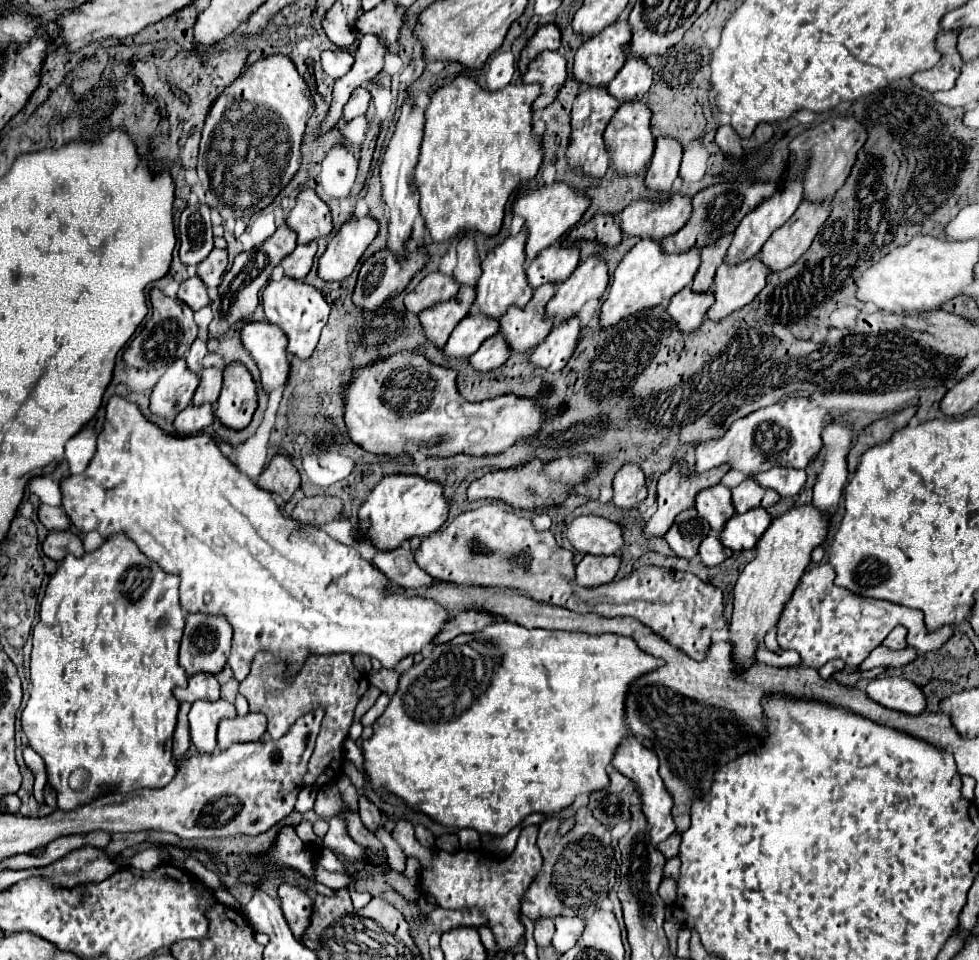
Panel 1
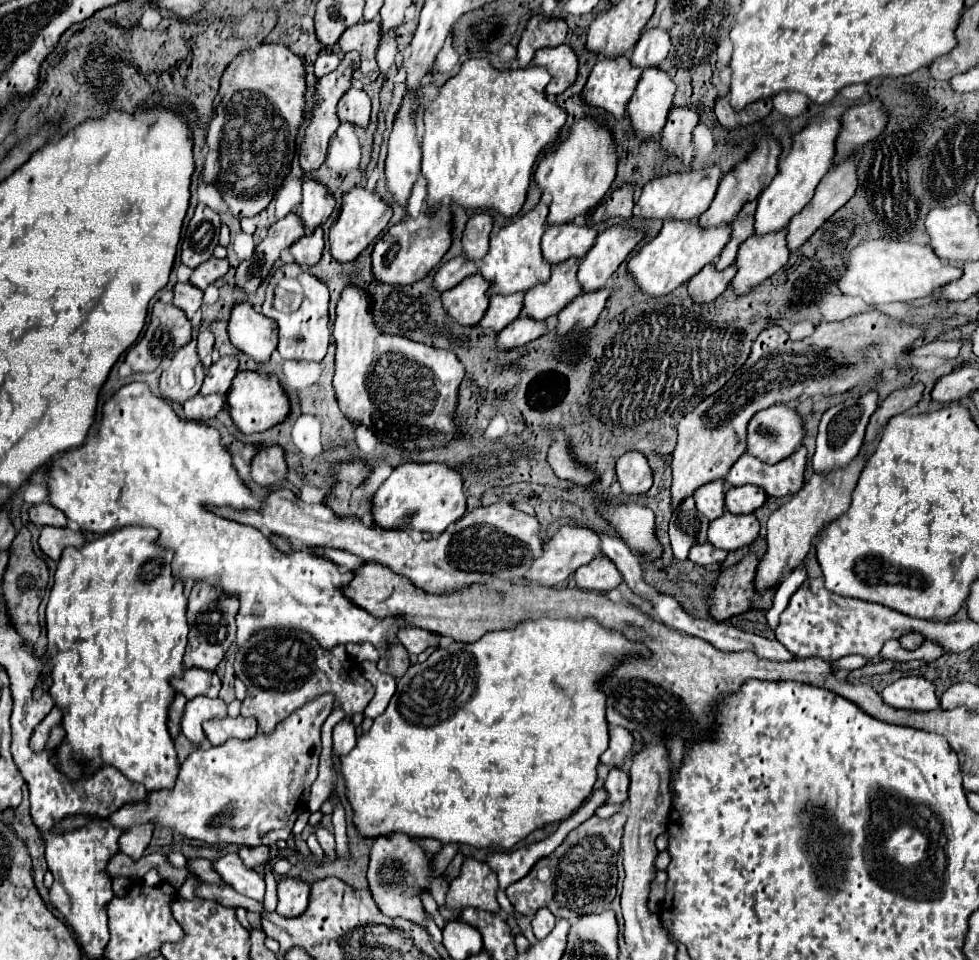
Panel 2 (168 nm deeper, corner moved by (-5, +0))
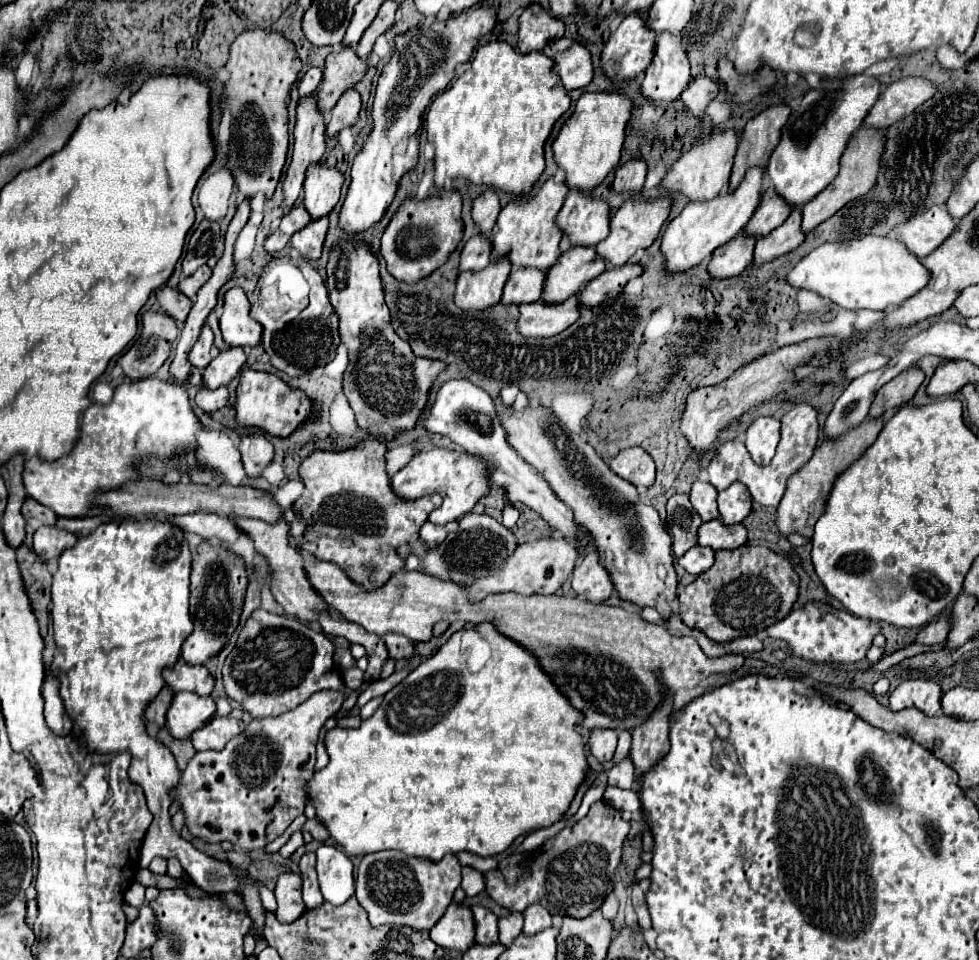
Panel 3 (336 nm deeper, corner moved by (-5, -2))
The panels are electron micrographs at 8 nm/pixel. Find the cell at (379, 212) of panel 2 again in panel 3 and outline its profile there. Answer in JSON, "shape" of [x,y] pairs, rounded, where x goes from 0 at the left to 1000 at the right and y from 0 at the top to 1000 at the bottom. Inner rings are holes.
{"shape":[[[482,7],[456,22],[441,22],[437,28],[421,30],[404,39],[404,53],[390,72],[382,101],[382,134],[360,172],[360,191],[347,218],[347,239],[355,245],[382,236],[398,216],[409,184],[427,168],[427,136],[431,118],[439,103],[454,95],[464,80],[466,68],[478,64],[490,41],[507,24],[505,9]]]}

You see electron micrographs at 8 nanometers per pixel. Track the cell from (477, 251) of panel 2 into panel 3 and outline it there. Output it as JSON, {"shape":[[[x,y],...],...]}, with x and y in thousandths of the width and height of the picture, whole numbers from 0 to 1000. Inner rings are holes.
{"shape":[[[498,197],[494,199],[482,214],[482,228],[484,232],[488,234],[488,243],[496,249],[503,247],[503,241],[505,241],[505,234],[507,234],[507,228],[509,228],[509,222],[511,222],[511,209],[509,209],[509,203],[505,197]]]}

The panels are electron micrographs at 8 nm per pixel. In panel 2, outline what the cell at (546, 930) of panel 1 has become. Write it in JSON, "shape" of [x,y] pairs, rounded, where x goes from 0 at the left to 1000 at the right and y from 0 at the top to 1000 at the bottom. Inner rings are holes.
{"shape":[[[550,947],[543,955],[543,968],[547,978],[556,978],[566,968],[566,961],[568,961],[568,955],[560,947]]]}

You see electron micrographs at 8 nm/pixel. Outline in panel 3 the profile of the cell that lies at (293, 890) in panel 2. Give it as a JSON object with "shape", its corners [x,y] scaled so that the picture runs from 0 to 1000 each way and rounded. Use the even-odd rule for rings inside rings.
{"shape":[[[290,909],[284,914],[282,926],[280,926],[284,947],[282,955],[286,961],[298,961],[311,951],[311,939],[308,939],[308,916],[300,909]]]}

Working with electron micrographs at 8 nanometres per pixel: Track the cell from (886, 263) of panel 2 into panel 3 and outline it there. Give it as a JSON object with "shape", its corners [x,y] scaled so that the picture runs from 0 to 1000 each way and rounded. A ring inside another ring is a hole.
{"shape":[[[883,245],[878,251],[870,249],[834,257],[805,284],[803,291],[807,297],[834,303],[864,322],[905,324],[909,318],[913,322],[934,305],[942,303],[942,299],[950,293],[950,282],[944,280],[938,268],[925,261],[925,255],[919,251]]]}

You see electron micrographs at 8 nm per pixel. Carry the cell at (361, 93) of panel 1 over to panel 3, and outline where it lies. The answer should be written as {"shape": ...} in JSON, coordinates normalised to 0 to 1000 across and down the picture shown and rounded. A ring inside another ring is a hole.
{"shape":[[[355,93],[343,107],[343,111],[337,116],[335,120],[335,130],[333,130],[333,139],[335,143],[343,141],[347,134],[351,132],[360,132],[366,122],[368,122],[368,114],[370,114],[370,105],[368,105],[368,97],[364,93]]]}

